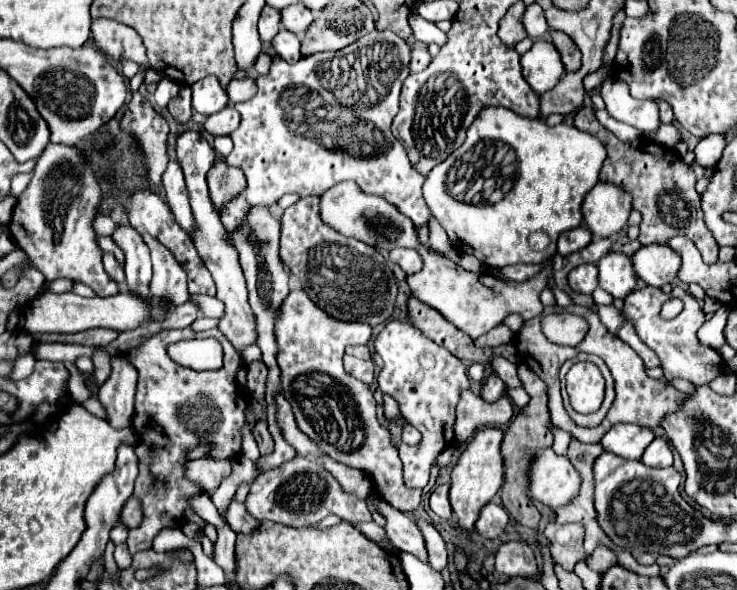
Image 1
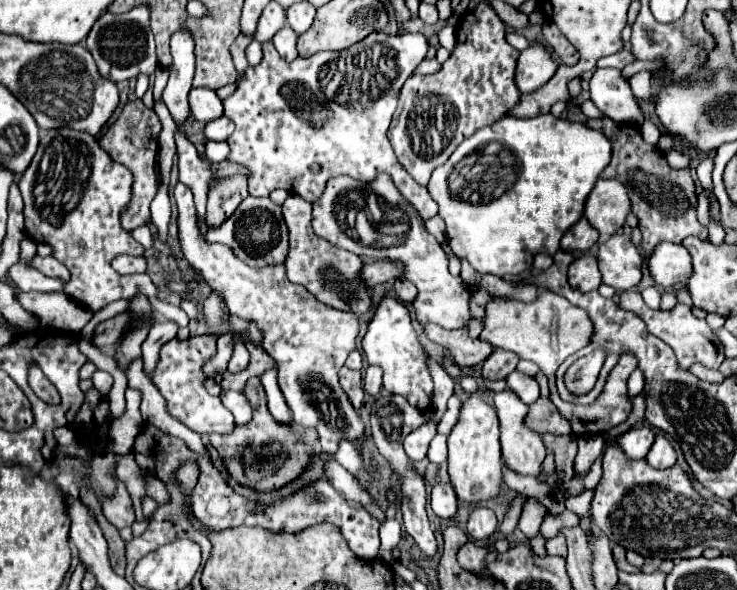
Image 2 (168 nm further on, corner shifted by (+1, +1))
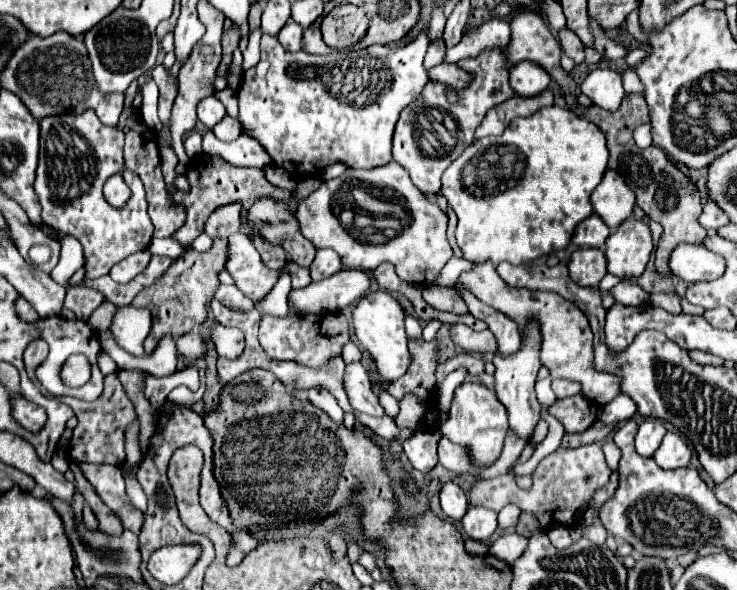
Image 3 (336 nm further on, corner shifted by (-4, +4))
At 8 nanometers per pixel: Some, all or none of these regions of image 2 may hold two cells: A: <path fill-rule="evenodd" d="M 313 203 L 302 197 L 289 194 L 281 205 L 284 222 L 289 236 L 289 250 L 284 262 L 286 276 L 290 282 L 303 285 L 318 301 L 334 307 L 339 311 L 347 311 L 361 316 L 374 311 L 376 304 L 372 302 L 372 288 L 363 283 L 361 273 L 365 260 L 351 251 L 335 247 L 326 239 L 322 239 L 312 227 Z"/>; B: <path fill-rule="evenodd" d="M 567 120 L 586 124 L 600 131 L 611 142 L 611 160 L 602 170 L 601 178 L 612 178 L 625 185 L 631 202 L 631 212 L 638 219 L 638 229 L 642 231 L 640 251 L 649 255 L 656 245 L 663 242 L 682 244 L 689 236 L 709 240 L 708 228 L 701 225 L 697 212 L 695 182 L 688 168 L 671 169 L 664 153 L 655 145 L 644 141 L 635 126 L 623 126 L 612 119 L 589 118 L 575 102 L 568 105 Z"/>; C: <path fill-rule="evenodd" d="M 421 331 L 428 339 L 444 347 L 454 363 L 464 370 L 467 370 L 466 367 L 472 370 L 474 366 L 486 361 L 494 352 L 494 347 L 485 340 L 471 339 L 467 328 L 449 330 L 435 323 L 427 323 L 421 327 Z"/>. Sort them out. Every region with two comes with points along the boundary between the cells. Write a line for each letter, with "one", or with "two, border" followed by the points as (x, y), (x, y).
A: one
B: one
C: one

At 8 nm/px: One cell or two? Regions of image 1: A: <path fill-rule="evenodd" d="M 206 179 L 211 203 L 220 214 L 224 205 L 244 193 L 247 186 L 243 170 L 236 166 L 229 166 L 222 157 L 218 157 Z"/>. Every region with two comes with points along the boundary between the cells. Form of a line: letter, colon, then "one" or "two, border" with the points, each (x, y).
A: one

